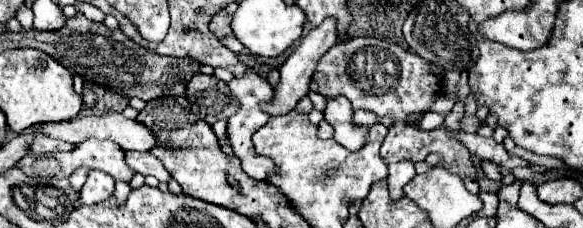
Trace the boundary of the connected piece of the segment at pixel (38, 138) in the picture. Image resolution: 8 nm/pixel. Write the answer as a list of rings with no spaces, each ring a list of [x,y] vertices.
[[[33,132],[33,142],[29,146],[29,154],[35,154],[35,156],[43,156],[43,154],[53,154],[57,150],[73,150],[75,146],[69,144],[69,142],[63,142],[63,140],[55,140],[43,132]]]

